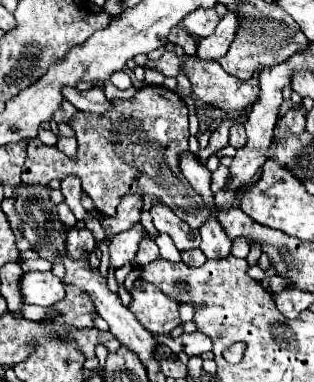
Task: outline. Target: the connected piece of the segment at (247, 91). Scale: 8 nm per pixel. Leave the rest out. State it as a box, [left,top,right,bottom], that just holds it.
[146,53,258,113]

